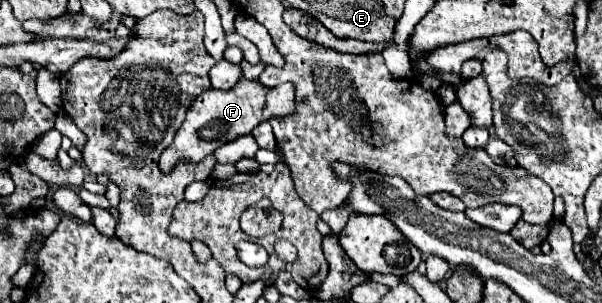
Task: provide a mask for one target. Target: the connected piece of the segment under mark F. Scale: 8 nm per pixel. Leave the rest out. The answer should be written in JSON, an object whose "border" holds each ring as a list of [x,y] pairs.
{"border":[[[242,77],[228,91],[210,89],[208,93],[196,97],[192,107],[188,109],[188,117],[184,119],[180,133],[176,133],[176,141],[160,157],[160,169],[168,173],[168,169],[172,169],[172,165],[176,165],[176,161],[184,157],[200,161],[206,155],[214,153],[220,145],[234,141],[236,137],[250,135],[252,129],[258,127],[260,123],[270,121],[272,117],[292,115],[294,111],[296,111],[296,87],[292,83],[282,83],[280,87],[268,89],[260,81],[248,81]]]}

